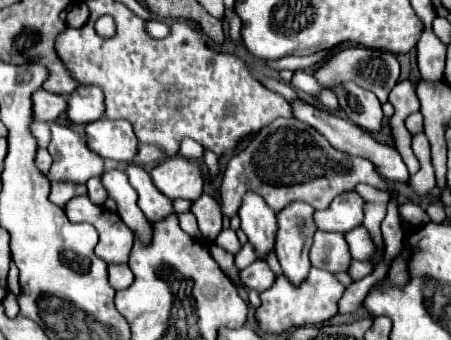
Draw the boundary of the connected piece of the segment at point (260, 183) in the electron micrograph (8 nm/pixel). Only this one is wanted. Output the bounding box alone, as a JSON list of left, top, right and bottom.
[220,119,390,221]

